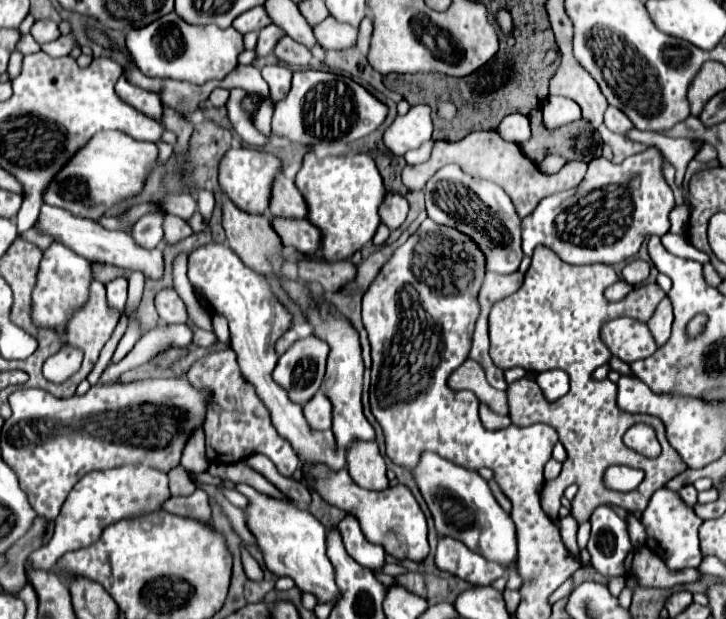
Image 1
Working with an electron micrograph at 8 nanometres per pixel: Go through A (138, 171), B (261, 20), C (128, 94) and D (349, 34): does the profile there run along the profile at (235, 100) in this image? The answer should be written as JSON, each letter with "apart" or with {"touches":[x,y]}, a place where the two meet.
{"A":"apart","B":"apart","C":"apart","D":"apart"}

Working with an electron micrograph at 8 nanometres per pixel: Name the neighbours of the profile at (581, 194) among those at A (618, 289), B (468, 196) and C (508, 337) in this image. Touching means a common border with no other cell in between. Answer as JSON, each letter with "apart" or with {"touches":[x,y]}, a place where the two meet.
{"A":"apart","B":{"touches":[521,236]},"C":{"touches":[567,262]}}

